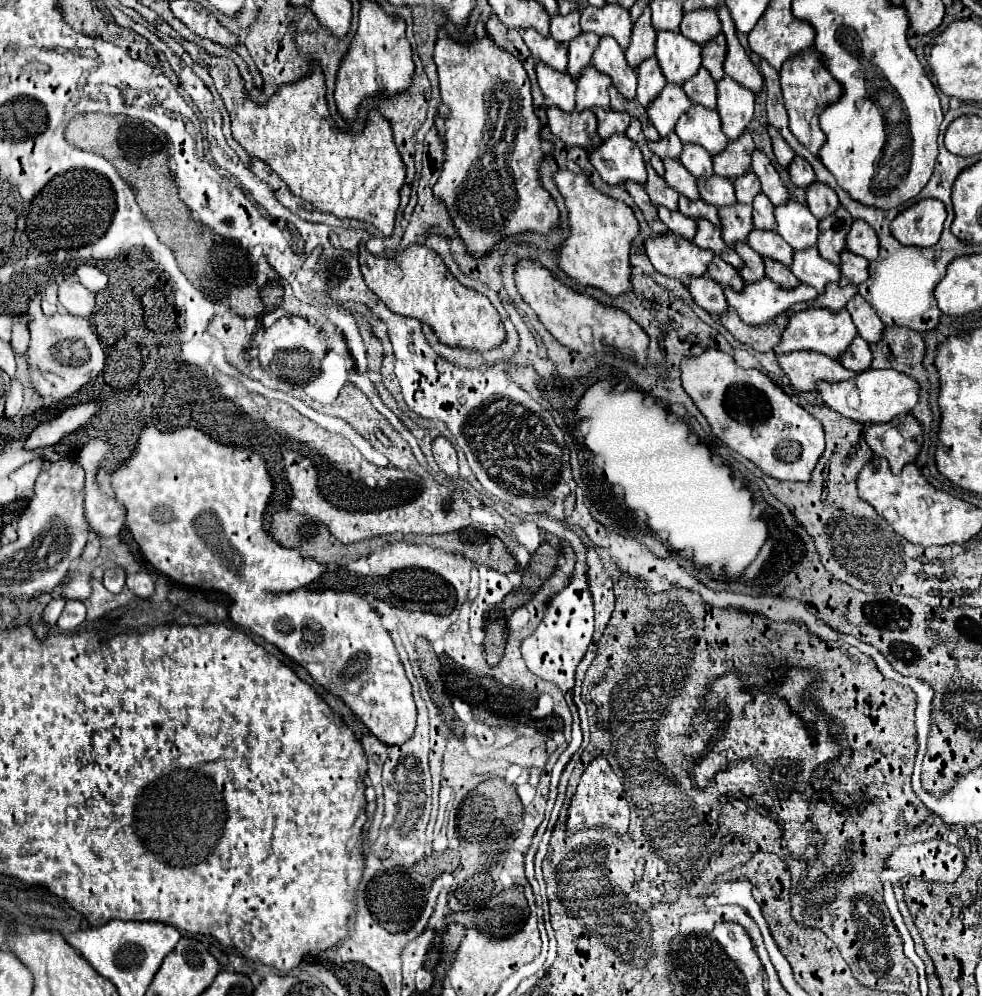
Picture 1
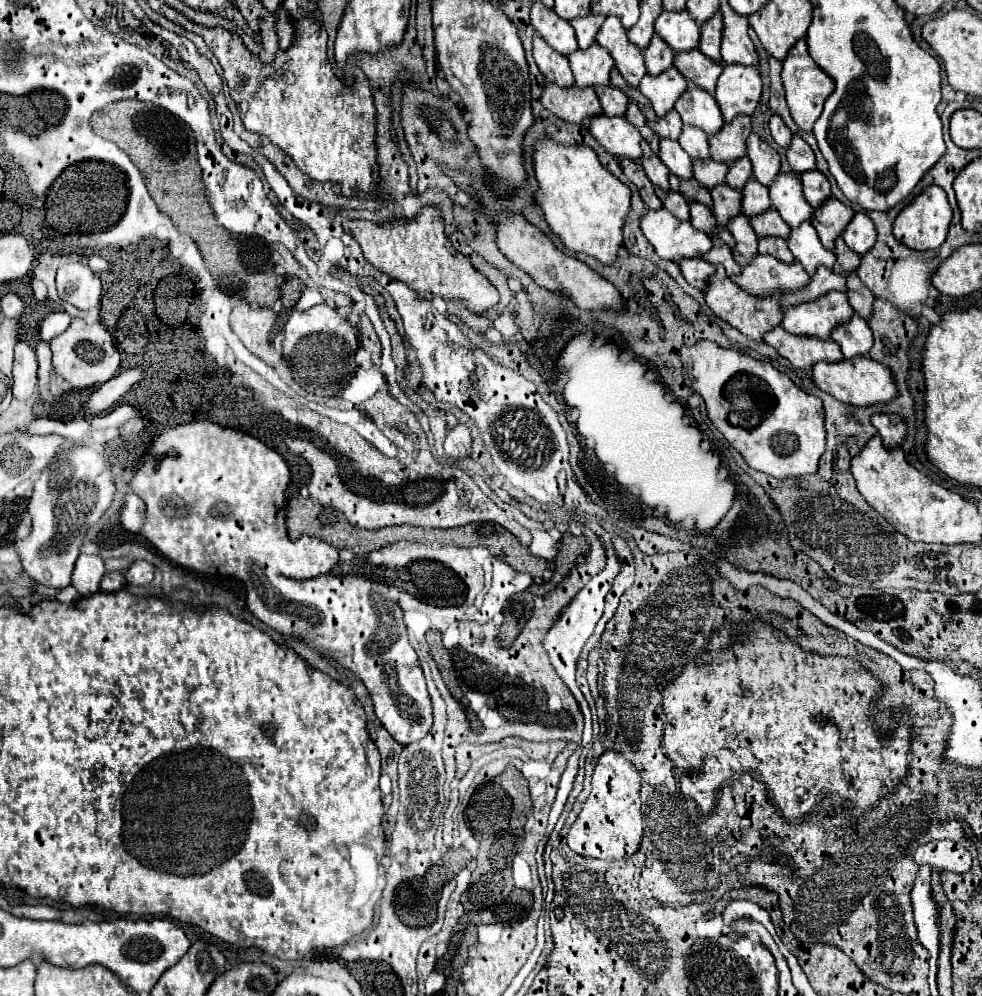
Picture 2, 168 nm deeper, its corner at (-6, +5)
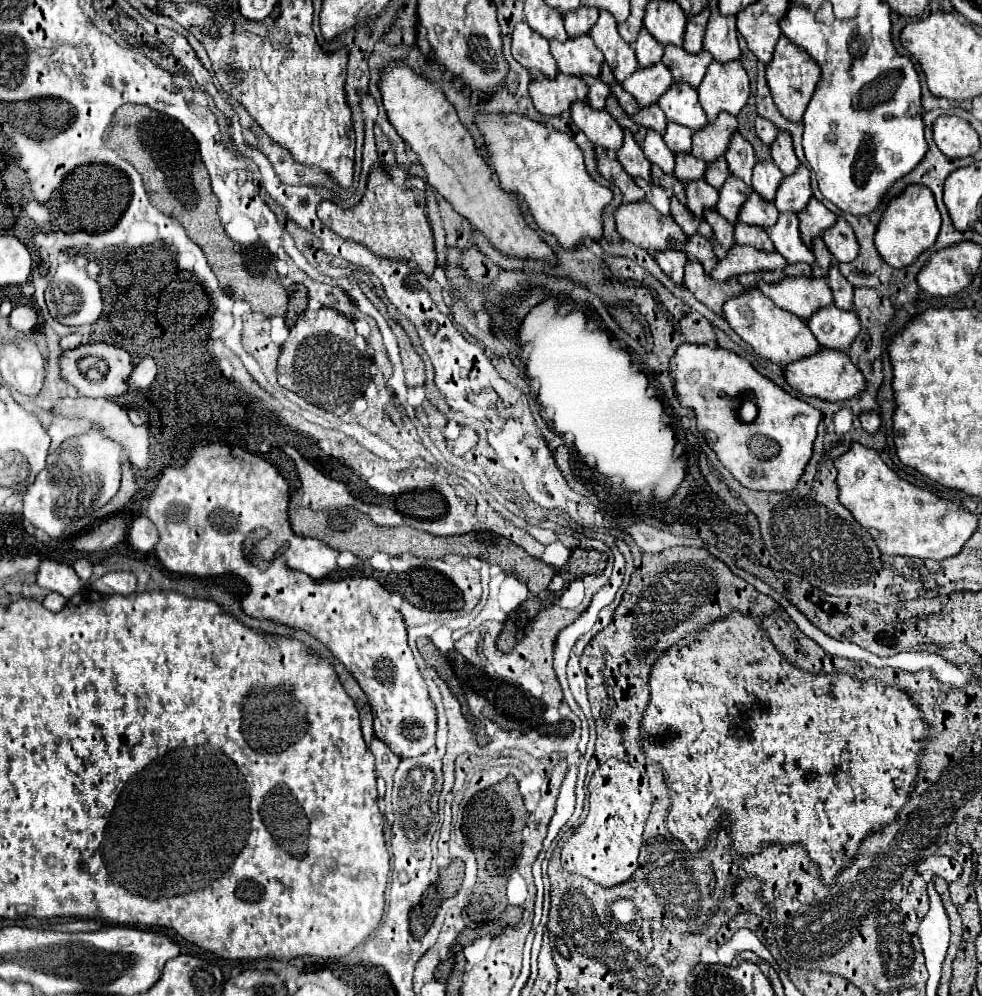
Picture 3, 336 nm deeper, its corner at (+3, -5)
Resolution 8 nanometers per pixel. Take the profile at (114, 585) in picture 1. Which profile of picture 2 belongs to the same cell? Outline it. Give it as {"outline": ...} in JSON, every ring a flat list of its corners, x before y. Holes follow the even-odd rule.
{"outline":[[119,571,105,573,99,583,99,591,119,591,123,587,125,587,125,577]]}

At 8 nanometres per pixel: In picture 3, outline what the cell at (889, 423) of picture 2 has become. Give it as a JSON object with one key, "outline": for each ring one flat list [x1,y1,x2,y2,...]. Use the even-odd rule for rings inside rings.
{"outline":[[862,413,860,415,860,423,868,433,876,433,880,429,880,417,872,415,872,413]]}

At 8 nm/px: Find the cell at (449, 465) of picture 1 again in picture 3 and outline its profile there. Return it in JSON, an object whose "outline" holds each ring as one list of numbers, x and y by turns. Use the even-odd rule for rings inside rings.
{"outline":[[462,427,462,429,460,429,460,435,458,435,454,441,448,441,446,445,448,445,448,449,450,449,452,455,462,457,462,455,468,453,476,443,478,443,478,435,476,435,470,427]]}

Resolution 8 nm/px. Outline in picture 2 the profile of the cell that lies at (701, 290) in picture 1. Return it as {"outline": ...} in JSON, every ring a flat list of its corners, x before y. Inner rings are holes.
{"outline":[[701,257,699,259,681,259,679,267,681,267,685,281,689,281,693,287,697,287,701,291,705,291,707,277,713,275,713,271,715,271,715,267]]}

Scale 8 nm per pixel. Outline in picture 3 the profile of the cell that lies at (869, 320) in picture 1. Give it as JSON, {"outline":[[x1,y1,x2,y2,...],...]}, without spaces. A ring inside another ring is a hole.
{"outline":[[834,265,830,269,830,275,828,275,828,285,834,293,834,305,848,311,848,309,854,309,854,287,848,285,846,277,840,273,838,265]]}

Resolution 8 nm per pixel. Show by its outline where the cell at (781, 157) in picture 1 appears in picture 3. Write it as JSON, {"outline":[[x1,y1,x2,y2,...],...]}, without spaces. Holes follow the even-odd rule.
{"outline":[[758,117,756,119,756,133,758,133,758,137,762,139,764,145,772,145,776,141,776,137,778,137,780,131,770,121,764,121,762,117]]}

